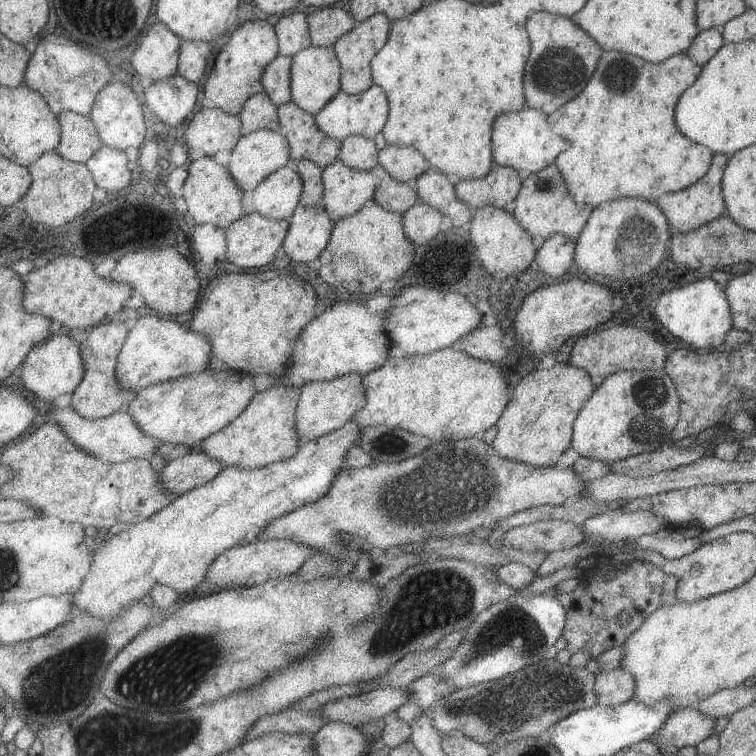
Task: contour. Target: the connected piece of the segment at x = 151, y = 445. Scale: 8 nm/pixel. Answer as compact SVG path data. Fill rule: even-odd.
M68 401L58 403L49 416L66 431L66 434L83 450L97 455L111 463L125 463L132 459L150 459L157 454L161 441L147 435L127 410L117 412L108 418L90 420L75 411Z

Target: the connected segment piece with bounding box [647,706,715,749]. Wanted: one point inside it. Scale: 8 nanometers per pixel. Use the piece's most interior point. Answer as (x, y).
(685, 727)

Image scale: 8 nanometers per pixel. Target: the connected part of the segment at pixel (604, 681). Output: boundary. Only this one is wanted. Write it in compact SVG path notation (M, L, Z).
M622 667L611 671L599 671L594 676L593 693L597 705L615 707L628 702L634 696L635 682Z

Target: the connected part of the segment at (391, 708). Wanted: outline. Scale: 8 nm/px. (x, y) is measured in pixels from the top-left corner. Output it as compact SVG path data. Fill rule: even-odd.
M387 686L335 700L321 710L327 722L340 721L351 725L359 722L364 725L394 712L407 701L405 689Z

